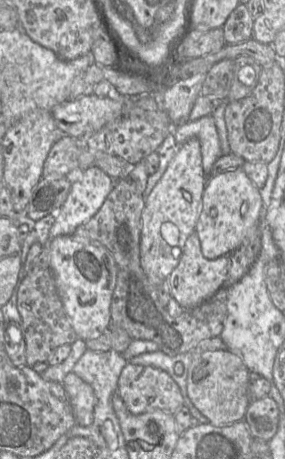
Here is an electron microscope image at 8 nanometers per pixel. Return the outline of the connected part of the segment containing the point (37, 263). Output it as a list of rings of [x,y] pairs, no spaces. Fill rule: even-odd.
[[[34,243],[26,258],[26,272],[17,292],[17,309],[25,340],[26,365],[46,362],[56,348],[71,345],[78,336],[58,295],[49,264],[49,244]]]

